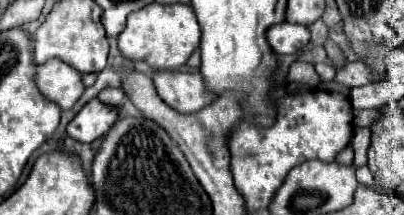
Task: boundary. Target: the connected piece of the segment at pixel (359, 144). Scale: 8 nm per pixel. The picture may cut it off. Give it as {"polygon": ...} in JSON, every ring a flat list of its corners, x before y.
{"polygon":[[355,127,353,139,351,139,351,147,355,151,355,161,353,167,359,169,361,165,367,163,367,147,371,141,371,129,369,127]]}

